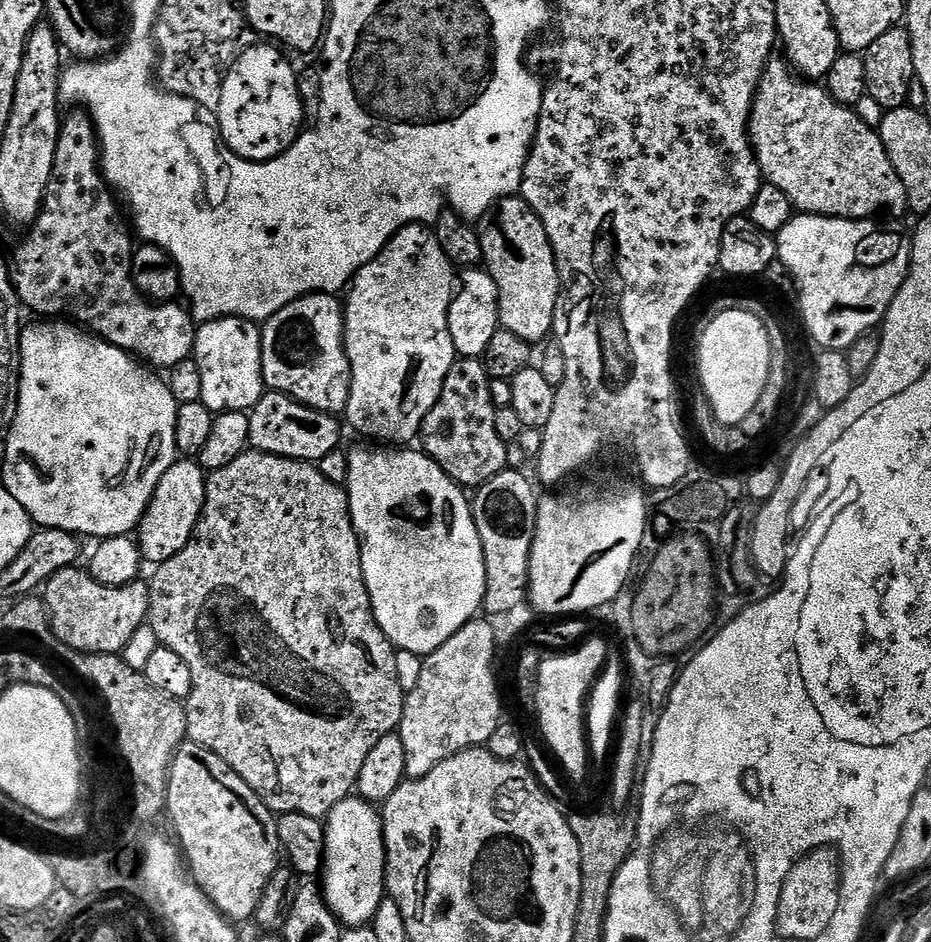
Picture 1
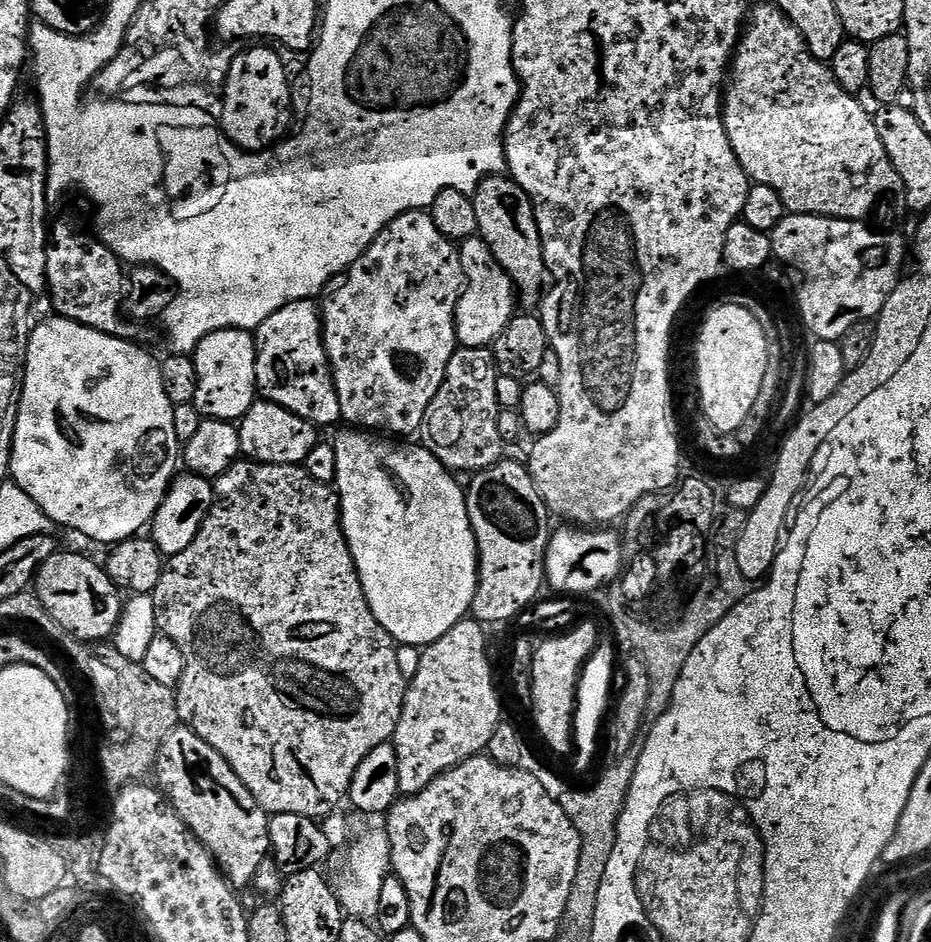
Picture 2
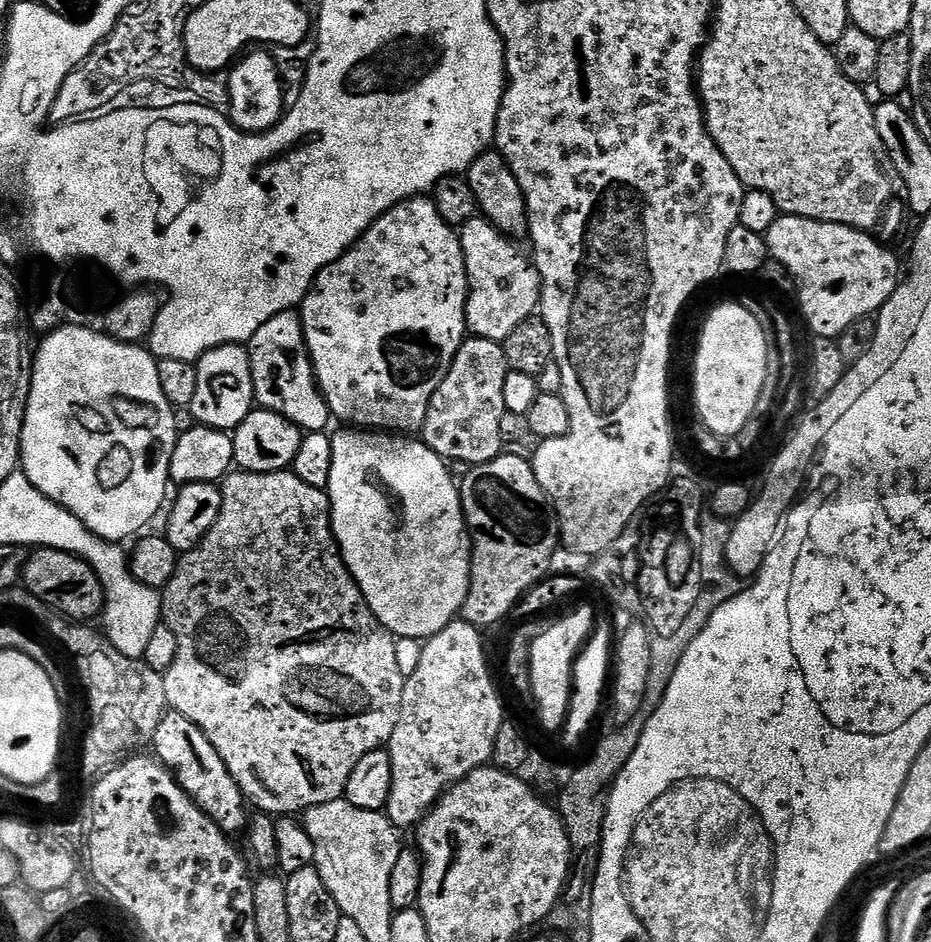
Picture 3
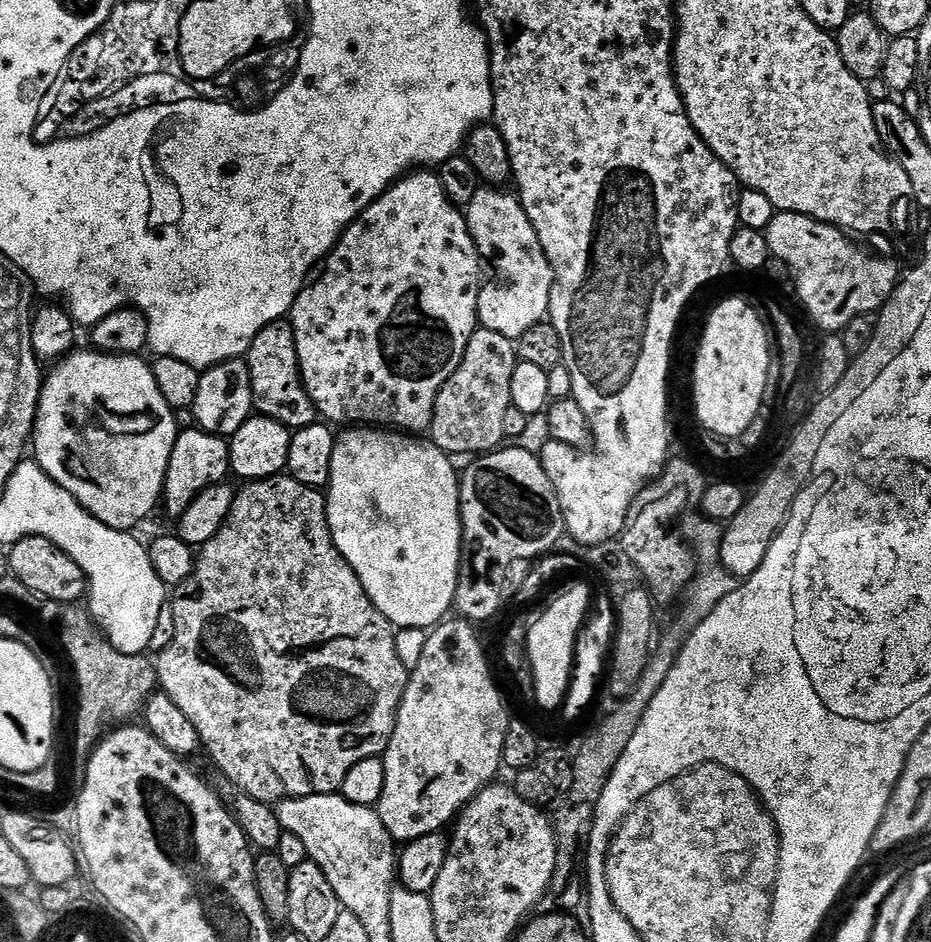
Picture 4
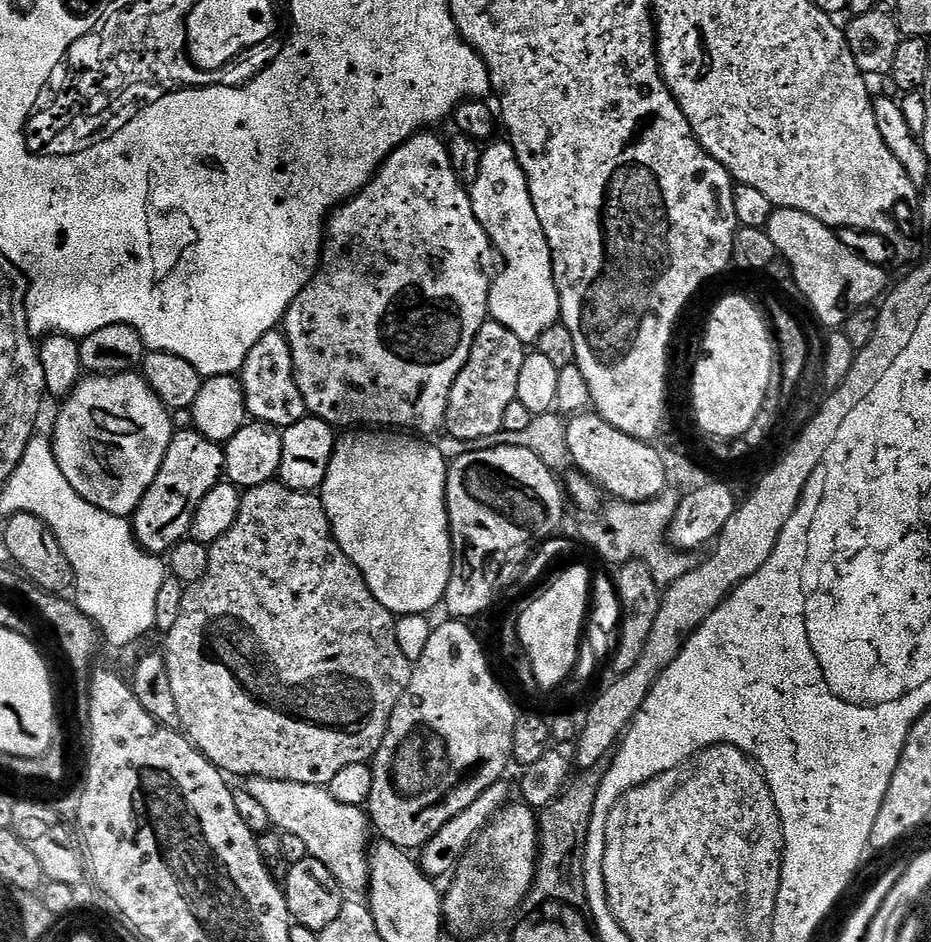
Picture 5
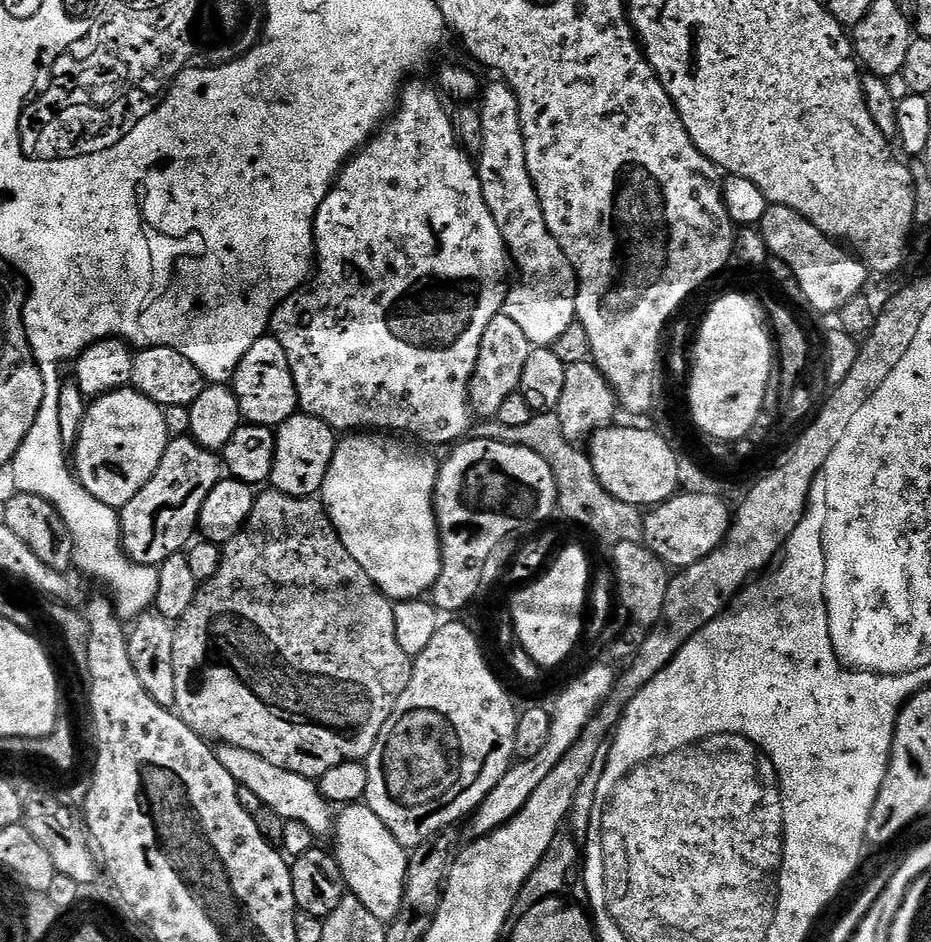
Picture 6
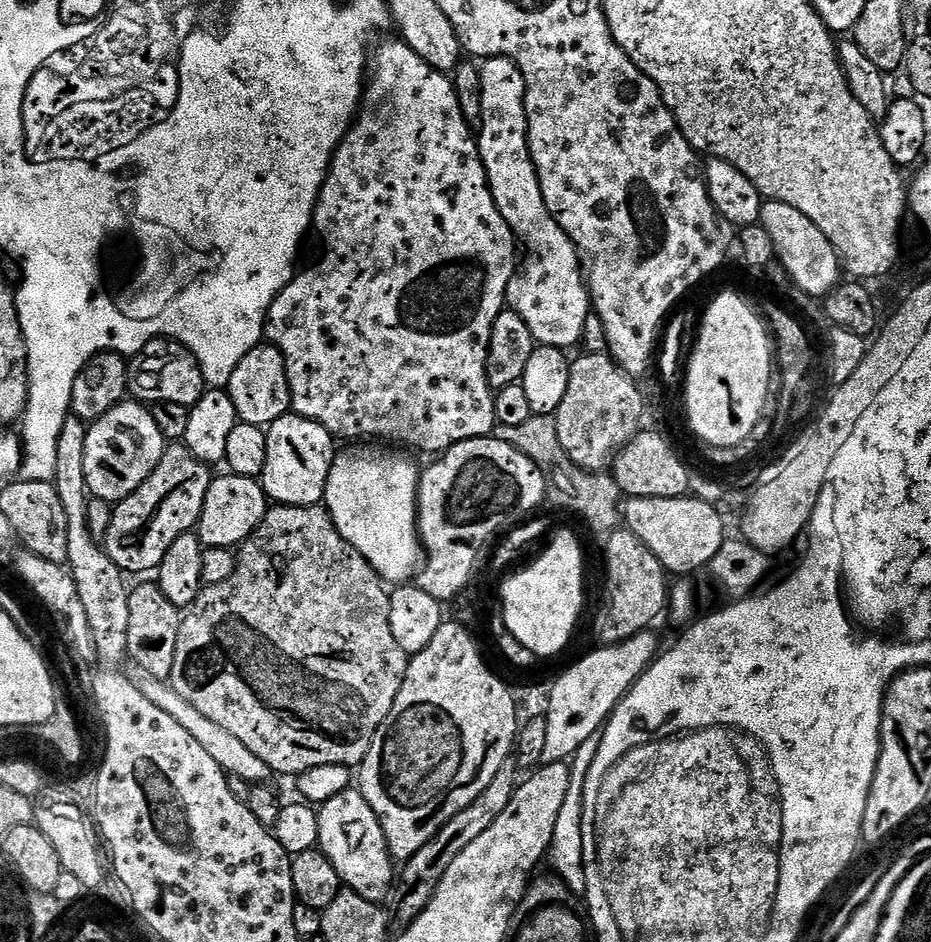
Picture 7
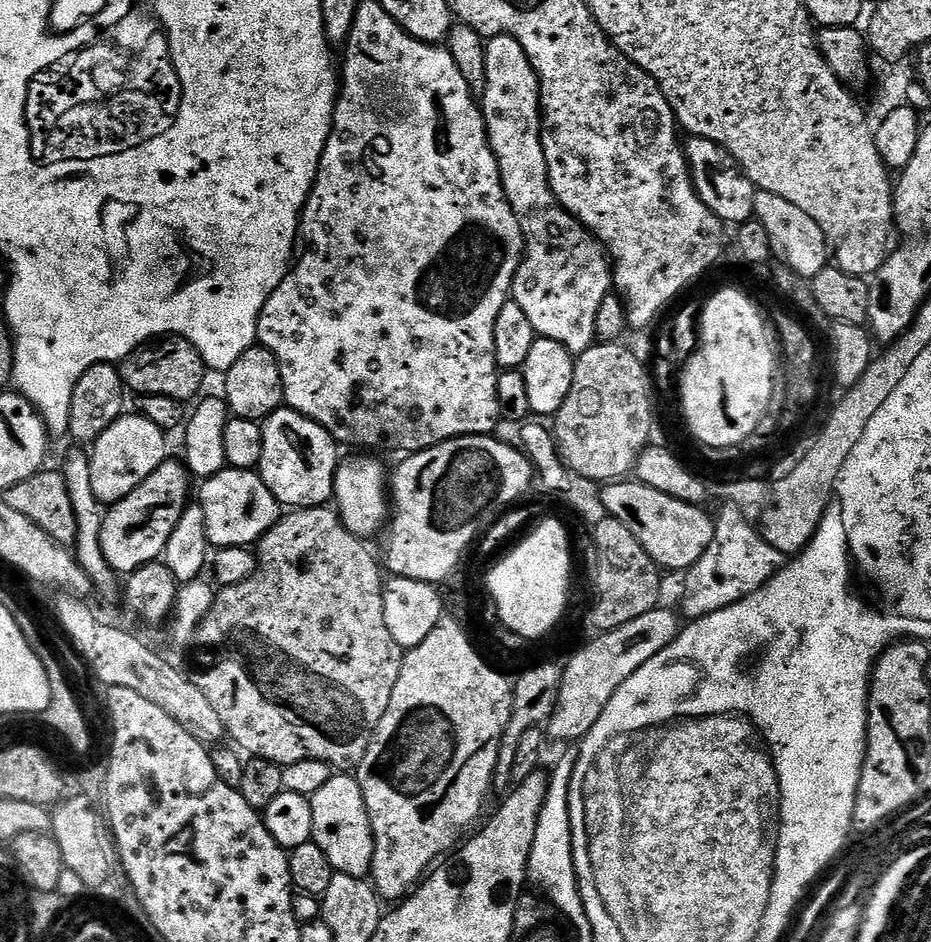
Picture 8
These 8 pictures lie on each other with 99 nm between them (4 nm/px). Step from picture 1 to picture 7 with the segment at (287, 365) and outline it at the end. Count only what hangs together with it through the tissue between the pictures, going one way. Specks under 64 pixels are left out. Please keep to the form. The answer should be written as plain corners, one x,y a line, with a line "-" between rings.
267,342
257,344
250,354
246,354
246,358
242,358
242,362
238,362
234,374
230,374
226,391
234,402
234,410
242,424
264,428
292,412
292,395
284,356
280,349

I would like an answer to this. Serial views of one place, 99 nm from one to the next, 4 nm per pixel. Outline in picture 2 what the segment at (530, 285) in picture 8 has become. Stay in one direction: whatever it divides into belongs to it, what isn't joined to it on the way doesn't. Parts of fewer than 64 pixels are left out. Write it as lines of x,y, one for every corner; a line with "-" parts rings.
479,235
463,241
459,250
464,286
456,307
456,343
461,348
486,348
494,344
517,315
518,293
506,270
502,270

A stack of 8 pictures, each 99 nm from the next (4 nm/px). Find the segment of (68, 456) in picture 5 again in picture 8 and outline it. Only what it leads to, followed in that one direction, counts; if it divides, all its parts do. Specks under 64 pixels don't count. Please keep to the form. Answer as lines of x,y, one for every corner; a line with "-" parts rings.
125,414
113,422
90,448
90,479
98,499
111,506
126,498
126,494
133,492
147,476
154,474
166,459
164,438
166,432
144,415

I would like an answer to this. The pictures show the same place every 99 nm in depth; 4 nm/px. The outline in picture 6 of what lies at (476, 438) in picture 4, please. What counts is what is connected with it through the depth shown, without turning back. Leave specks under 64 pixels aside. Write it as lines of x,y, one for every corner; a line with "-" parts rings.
506,315
496,316
490,326
486,326
482,346
478,346
478,362
468,387
468,403
472,405
473,417
491,421
498,414
502,402
520,390
522,370
526,370
526,358
530,358
533,347
526,334
522,334
522,330

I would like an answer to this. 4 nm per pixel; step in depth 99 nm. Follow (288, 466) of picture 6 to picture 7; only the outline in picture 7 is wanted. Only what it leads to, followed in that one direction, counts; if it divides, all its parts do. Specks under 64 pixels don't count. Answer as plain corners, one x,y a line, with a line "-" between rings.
289,414
267,425
266,466
258,479
264,485
264,495
277,505
289,504
299,508
319,505
324,499
326,478
334,455
331,432
305,416

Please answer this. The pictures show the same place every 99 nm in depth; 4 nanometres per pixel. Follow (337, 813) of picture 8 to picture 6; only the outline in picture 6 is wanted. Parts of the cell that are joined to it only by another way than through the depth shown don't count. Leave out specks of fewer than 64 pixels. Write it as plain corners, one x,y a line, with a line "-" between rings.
364,802
339,809
334,820
335,836
334,855
340,863
347,891
357,896
362,906
366,906
366,910
374,914
374,918
389,922
398,914
398,908
402,905
408,852
397,842
394,834
390,834
390,830
382,826
374,810
370,810

